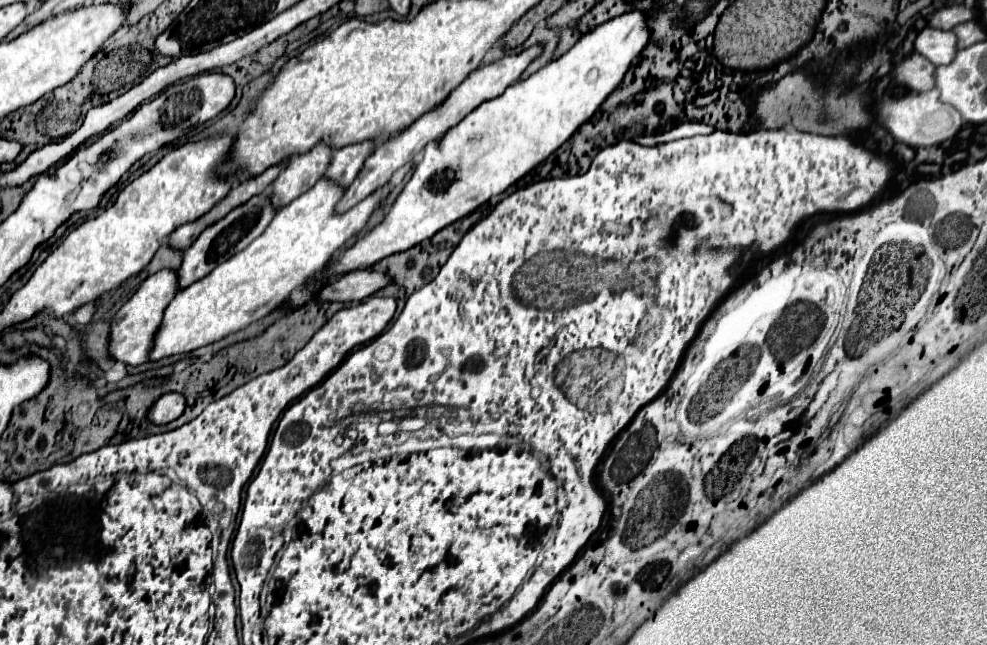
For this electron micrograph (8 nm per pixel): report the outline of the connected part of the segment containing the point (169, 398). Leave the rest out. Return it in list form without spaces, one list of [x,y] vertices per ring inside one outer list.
[[[166,392],[148,408],[148,420],[152,424],[168,424],[184,412],[184,406],[186,406],[186,400],[182,394]]]

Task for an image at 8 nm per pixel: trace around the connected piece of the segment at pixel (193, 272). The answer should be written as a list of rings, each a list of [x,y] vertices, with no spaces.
[[[266,192],[258,194],[258,196],[252,196],[246,204],[234,208],[228,216],[224,216],[222,220],[214,222],[212,226],[208,226],[196,242],[192,242],[192,246],[184,252],[184,260],[182,260],[182,266],[178,270],[178,276],[180,276],[180,288],[186,288],[188,284],[192,284],[194,280],[200,280],[204,274],[212,272],[220,262],[228,260],[234,252],[240,252],[244,250],[254,238],[258,238],[266,226],[270,224],[270,220],[276,216],[276,206],[274,202],[270,200],[270,196]]]

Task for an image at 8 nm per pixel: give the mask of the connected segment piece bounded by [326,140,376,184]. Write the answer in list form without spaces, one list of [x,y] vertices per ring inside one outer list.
[[[364,140],[358,144],[338,148],[332,156],[332,164],[326,170],[326,176],[340,180],[340,184],[352,184],[352,180],[362,170],[366,158],[372,154],[374,148],[376,148],[374,140]]]

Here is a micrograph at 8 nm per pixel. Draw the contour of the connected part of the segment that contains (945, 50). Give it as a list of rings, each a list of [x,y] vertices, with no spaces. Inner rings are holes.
[[[924,28],[914,40],[914,52],[928,58],[934,66],[948,64],[956,54],[956,36],[954,32]]]

